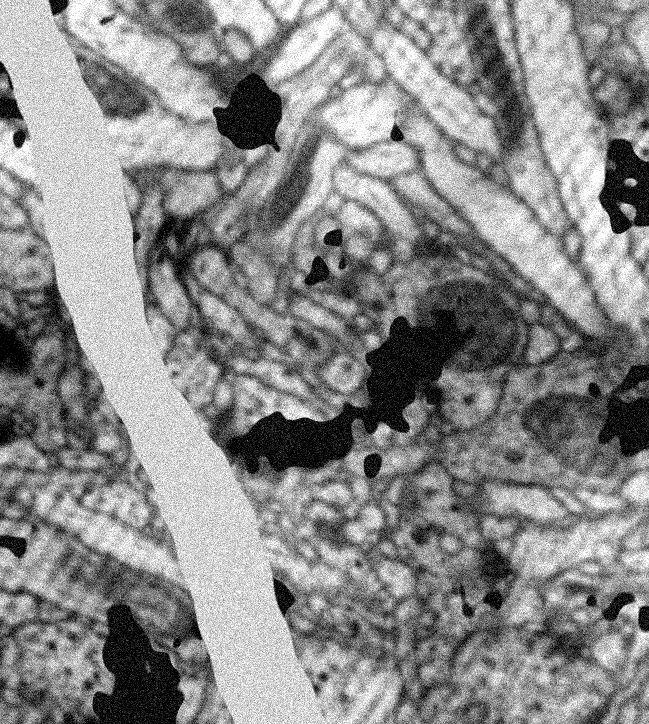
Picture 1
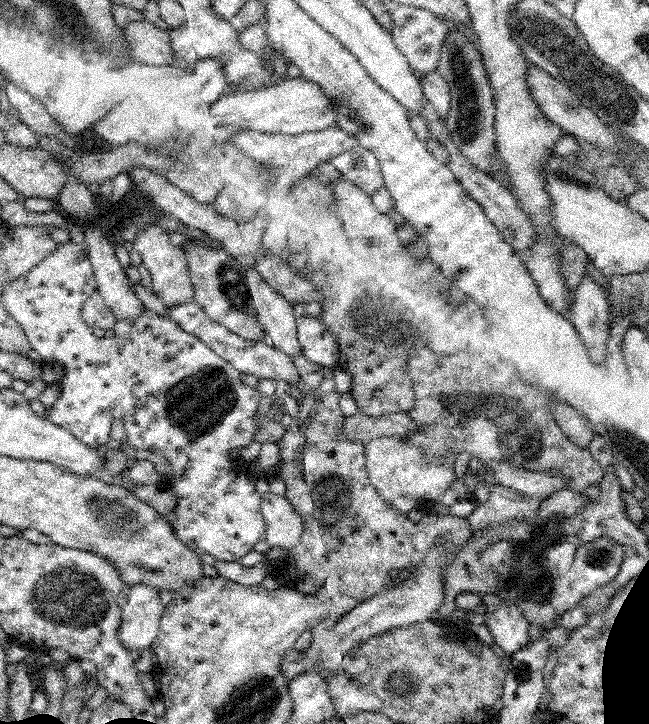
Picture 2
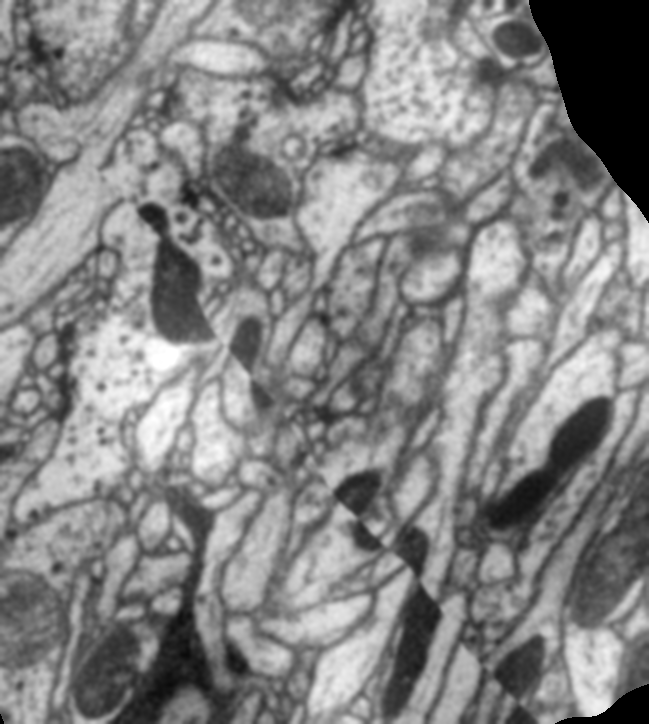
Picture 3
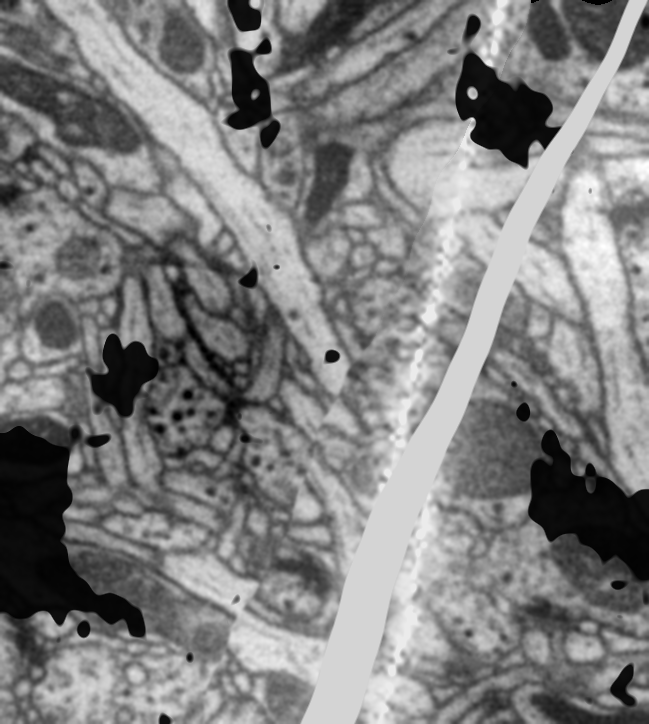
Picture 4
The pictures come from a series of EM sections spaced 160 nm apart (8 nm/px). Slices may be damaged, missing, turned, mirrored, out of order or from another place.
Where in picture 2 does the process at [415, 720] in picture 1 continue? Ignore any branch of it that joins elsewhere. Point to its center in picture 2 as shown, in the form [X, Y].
[312, 704]

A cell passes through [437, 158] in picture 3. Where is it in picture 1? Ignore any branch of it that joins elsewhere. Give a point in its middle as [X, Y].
[638, 490]

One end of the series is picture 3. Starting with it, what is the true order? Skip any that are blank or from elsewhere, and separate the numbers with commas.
3, 2, 1, 4

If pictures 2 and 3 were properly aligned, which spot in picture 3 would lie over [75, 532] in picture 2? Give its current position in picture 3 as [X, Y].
[28, 238]

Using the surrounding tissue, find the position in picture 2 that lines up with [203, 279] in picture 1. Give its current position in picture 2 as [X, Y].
[130, 207]

